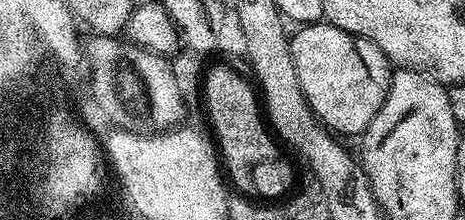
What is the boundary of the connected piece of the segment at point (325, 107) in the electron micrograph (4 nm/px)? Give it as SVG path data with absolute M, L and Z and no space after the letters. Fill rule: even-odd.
M328 23L306 24L289 39L299 87L317 120L334 134L364 134L389 94L394 70L375 43Z

